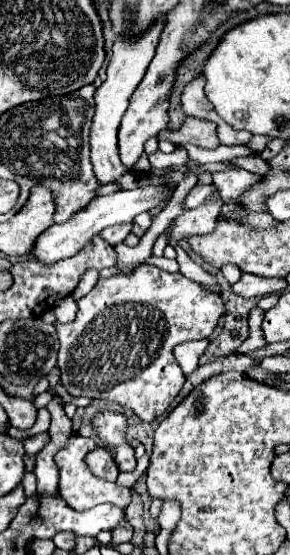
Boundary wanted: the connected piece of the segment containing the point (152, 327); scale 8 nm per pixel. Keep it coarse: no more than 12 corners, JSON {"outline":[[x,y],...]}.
{"outline":[[140,265],[98,279],[56,325],[60,381],[106,375],[108,401],[154,421],[184,373],[182,341],[222,297]]}

